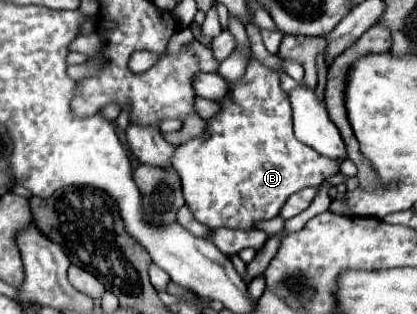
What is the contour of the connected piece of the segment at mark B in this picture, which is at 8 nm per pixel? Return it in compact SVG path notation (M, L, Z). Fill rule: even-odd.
M251 56L243 84L229 84L229 96L221 100L223 110L207 122L207 132L201 138L189 140L175 148L173 168L177 170L183 186L183 196L195 220L209 228L237 228L251 230L261 220L279 216L287 198L303 188L315 188L331 174L339 172L339 160L329 160L317 154L307 144L299 142L293 134L289 94L279 86L281 72L265 66L259 58Z

